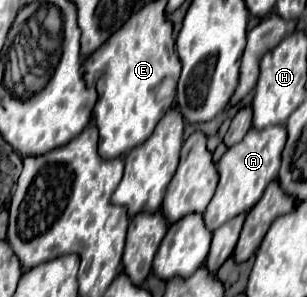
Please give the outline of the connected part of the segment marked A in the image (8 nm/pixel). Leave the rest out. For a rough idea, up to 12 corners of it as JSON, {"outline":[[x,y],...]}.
{"outline":[[285,126],[249,128],[217,162],[203,212],[217,230],[277,178]]}

